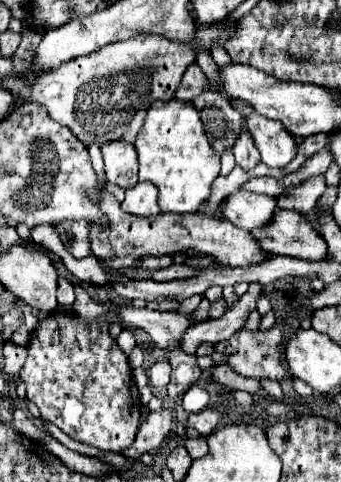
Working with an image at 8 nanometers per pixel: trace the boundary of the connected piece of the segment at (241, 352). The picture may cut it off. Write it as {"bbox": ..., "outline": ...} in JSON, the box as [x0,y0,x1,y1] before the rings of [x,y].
{"bbox":[217,324,287,380],"outline":[[[275,324],[267,332],[235,332],[225,344],[217,344],[217,352],[227,352],[229,360],[227,364],[233,366],[235,372],[251,378],[273,378],[273,380],[283,380],[287,378],[287,372],[283,368],[281,356],[283,356],[283,342],[285,342],[285,326]]]}

